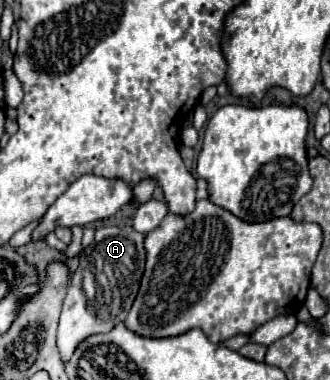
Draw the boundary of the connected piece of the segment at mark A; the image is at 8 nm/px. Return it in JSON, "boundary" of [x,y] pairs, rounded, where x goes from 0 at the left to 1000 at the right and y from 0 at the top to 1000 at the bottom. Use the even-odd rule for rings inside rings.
{"boundary":[[[394,592],[303,597],[285,634],[248,661],[242,703],[218,724],[206,776],[194,787],[182,855],[176,855],[176,918],[188,950],[206,950],[230,908],[285,876],[327,876],[352,850],[370,850],[418,776],[424,729],[436,724],[436,618],[412,613]],[[255,724],[285,729],[285,761],[255,755]]]}

